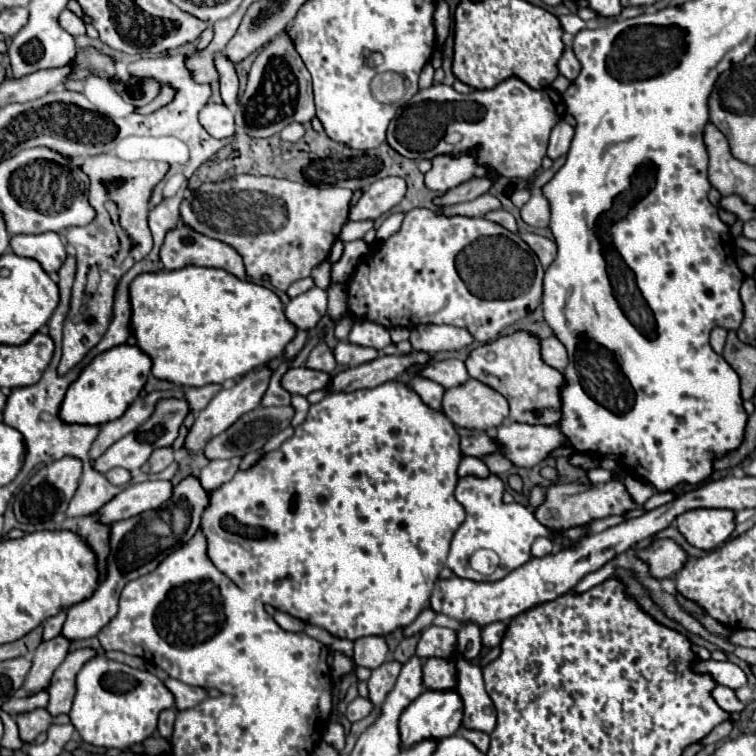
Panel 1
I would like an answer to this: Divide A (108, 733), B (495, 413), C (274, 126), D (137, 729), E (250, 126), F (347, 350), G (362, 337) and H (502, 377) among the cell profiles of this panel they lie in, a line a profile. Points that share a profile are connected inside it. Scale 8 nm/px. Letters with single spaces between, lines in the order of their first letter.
A D
B
C E
F
G
H

